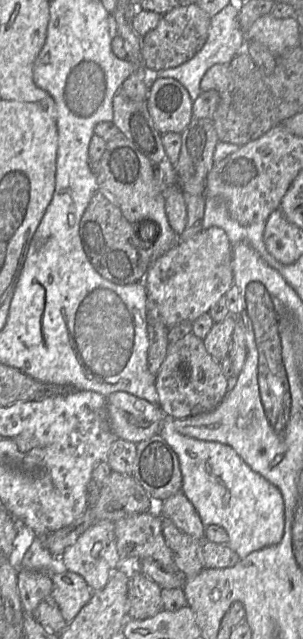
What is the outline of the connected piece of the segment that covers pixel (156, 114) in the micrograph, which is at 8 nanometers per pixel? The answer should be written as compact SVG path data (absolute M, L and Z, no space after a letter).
M174 78L151 82L147 108L161 135L182 133L193 119L193 102L187 89Z

